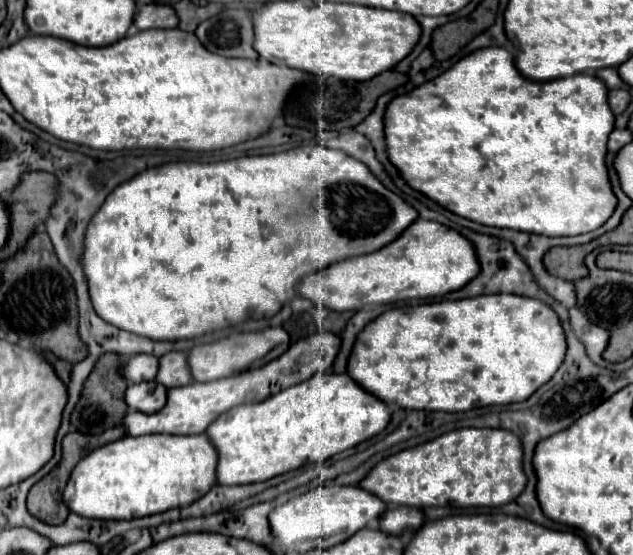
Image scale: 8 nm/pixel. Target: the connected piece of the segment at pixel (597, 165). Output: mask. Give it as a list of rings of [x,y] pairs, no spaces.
[[[497,46],[481,48],[465,56],[463,60],[459,60],[455,66],[447,70],[447,74],[441,74],[441,78],[435,78],[433,82],[425,82],[423,86],[411,90],[409,94],[397,96],[395,100],[389,102],[387,112],[385,112],[387,154],[389,154],[389,160],[399,168],[399,172],[403,174],[403,178],[407,180],[411,188],[423,192],[425,196],[439,202],[443,208],[447,208],[449,212],[457,216],[469,218],[485,226],[511,228],[519,232],[549,234],[549,236],[577,236],[577,234],[593,232],[599,226],[603,226],[617,208],[617,198],[613,194],[607,164],[605,164],[607,140],[615,128],[615,116],[609,110],[607,92],[609,90],[605,82],[591,74],[575,74],[575,76],[567,76],[567,78],[559,78],[551,82],[533,82],[517,70],[515,56],[509,50],[497,48]]]

